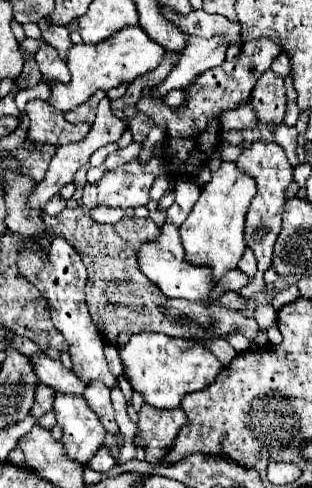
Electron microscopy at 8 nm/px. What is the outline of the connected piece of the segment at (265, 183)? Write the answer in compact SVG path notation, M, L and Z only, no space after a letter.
M266 140L250 142L250 148L246 148L238 156L236 164L238 164L240 170L250 174L258 184L258 192L252 198L250 210L246 214L244 238L246 238L246 246L250 246L254 250L254 256L258 260L258 272L266 272L266 268L272 262L274 242L276 242L276 238L282 230L282 212L284 212L284 206L286 206L286 190L294 182L292 164L288 162L286 152L278 142L266 142Z

